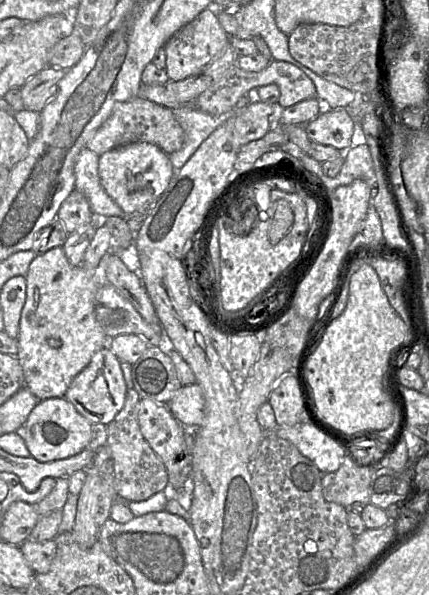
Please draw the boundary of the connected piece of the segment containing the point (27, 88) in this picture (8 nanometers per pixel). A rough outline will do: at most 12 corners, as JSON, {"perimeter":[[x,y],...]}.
{"perimeter":[[48,66],[21,88],[24,109],[41,112],[66,70]]}

